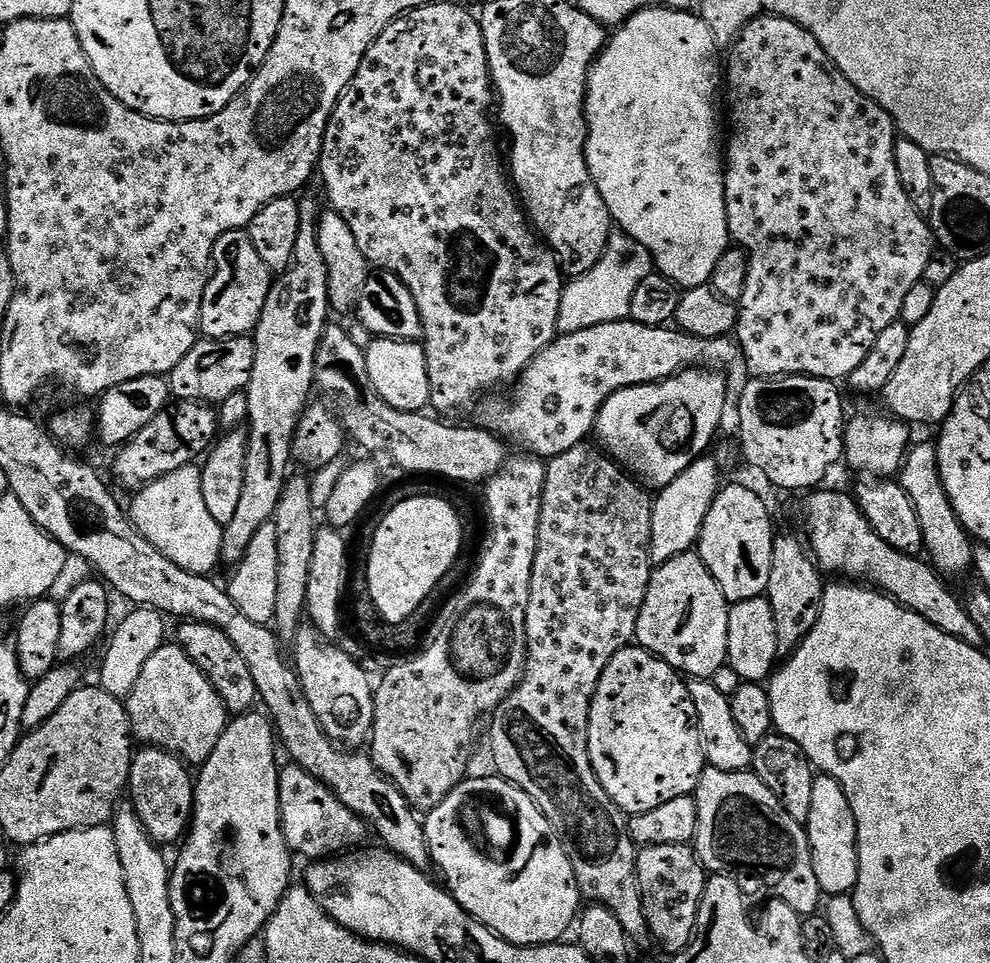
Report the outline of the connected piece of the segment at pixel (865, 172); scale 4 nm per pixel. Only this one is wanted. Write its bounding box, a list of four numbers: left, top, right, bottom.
[724,14,934,382]

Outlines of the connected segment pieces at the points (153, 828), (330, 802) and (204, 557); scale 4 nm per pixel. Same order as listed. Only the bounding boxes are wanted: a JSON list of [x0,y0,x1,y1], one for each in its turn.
[[127,746,196,846],[278,763,370,861],[130,464,224,576]]

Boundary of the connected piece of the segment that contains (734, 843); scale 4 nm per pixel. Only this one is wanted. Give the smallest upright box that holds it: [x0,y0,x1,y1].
[694,766,822,917]

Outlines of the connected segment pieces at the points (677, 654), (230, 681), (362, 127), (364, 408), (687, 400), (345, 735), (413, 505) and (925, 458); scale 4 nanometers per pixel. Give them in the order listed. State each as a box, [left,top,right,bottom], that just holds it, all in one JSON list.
[[635,550,729,680],[174,620,258,714],[318,2,566,413],[315,322,510,484],[594,366,728,489],[290,626,376,750],[368,496,464,624],[898,443,974,578]]

